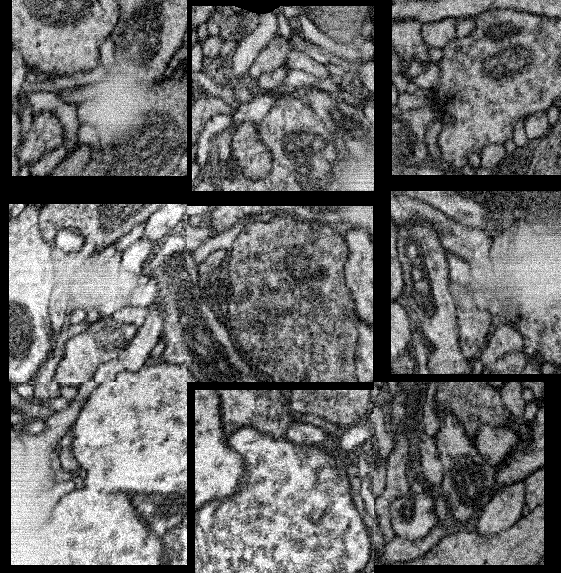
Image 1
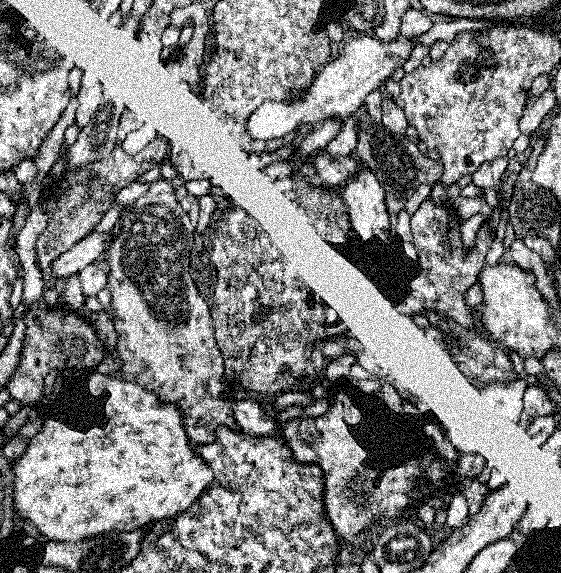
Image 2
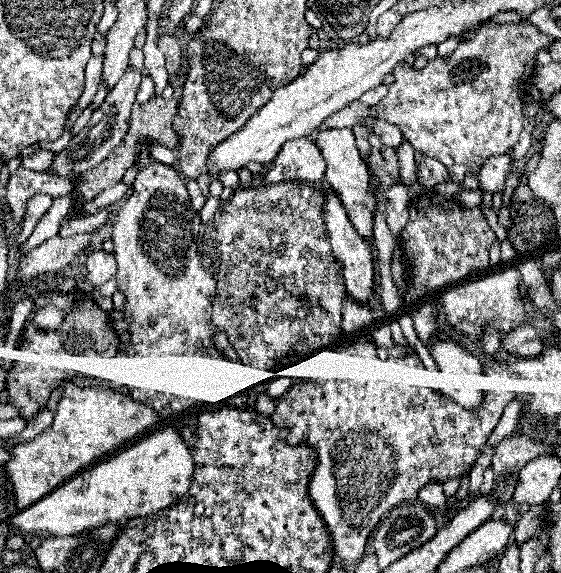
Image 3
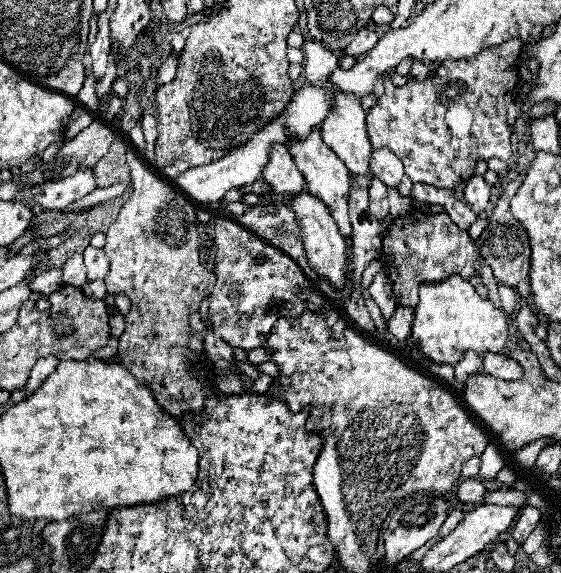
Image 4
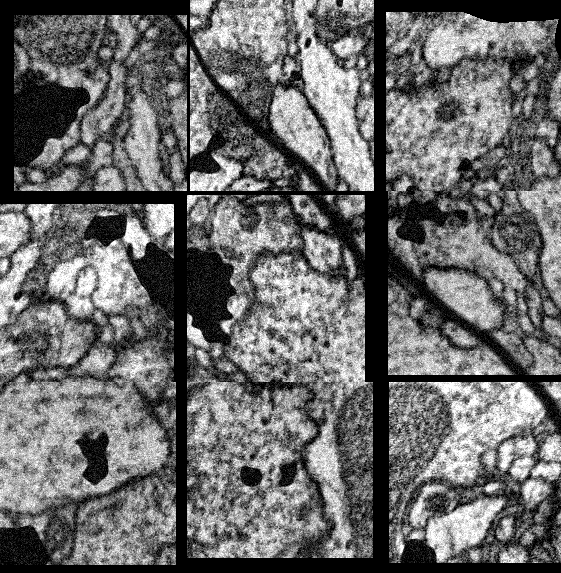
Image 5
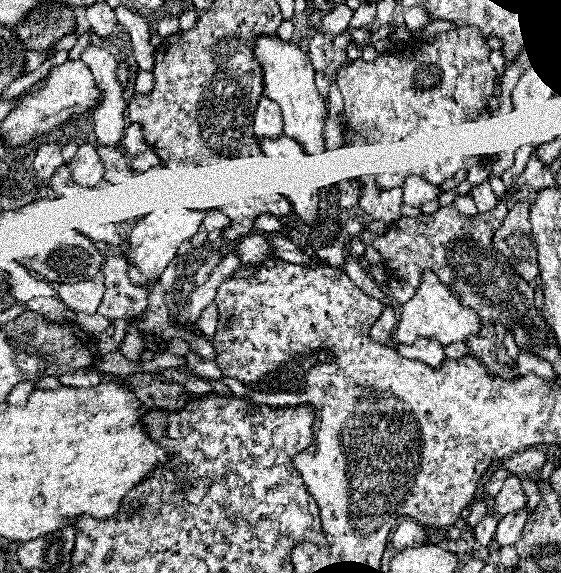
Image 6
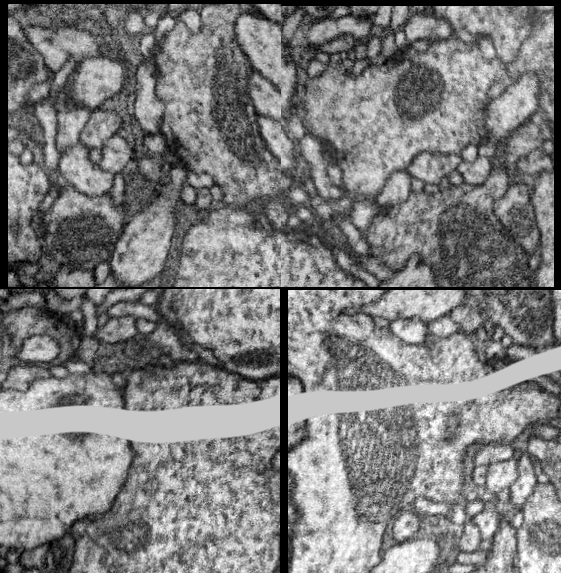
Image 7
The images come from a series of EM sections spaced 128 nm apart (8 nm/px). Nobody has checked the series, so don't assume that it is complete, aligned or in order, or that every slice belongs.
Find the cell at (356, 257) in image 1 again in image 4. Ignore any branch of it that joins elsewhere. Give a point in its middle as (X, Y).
(328, 178)

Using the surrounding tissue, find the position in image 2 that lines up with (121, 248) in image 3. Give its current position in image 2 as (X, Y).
(104, 266)

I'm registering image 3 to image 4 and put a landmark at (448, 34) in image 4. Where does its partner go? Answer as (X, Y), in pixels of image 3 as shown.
(458, 17)

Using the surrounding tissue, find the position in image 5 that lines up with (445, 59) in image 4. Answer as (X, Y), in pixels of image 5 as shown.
(452, 70)

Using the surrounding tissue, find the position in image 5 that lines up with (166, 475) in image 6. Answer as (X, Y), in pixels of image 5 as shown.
(152, 458)

